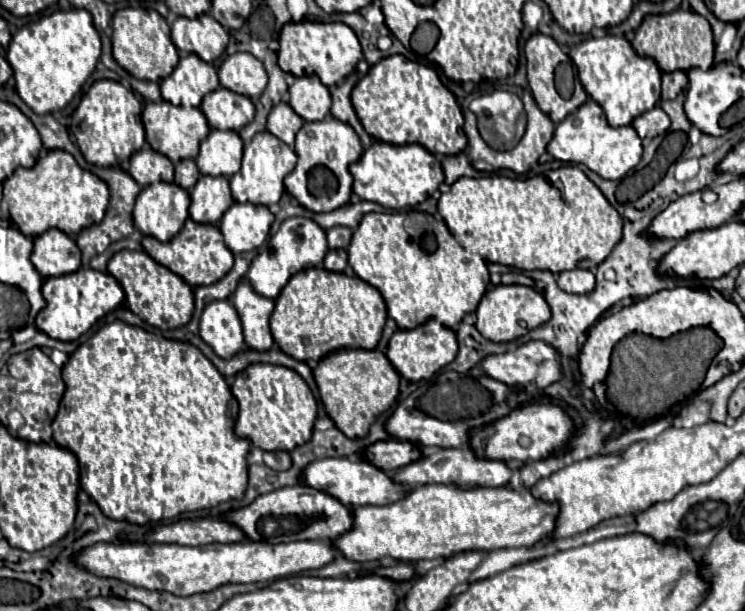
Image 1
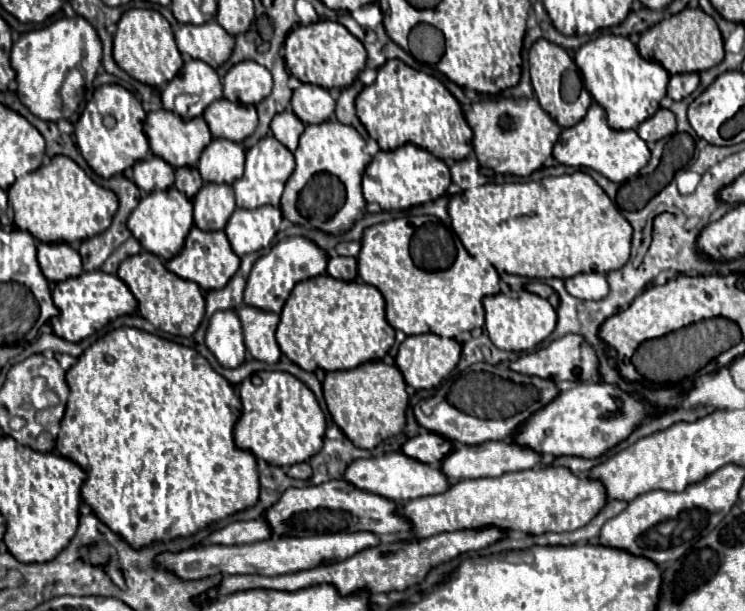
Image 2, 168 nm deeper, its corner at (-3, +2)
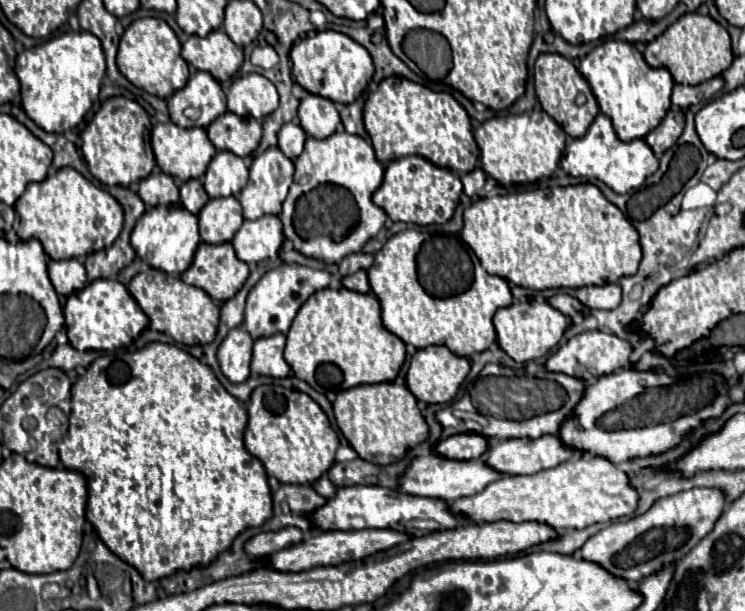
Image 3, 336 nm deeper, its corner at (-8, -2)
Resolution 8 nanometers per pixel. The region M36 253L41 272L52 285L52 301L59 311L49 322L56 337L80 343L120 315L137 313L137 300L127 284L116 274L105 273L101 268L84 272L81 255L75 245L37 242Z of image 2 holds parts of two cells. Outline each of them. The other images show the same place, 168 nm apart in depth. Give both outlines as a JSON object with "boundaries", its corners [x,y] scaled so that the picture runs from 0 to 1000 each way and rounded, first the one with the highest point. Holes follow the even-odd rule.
{"boundaries":[[[[50,396],[50,426],[68,466],[111,447],[109,417],[90,396]]],[[[136,439],[70,466],[70,493],[79,509],[66,527],[72,547],[97,561],[107,561],[161,516],[184,512],[185,499],[170,465],[156,448],[141,447]]]]}

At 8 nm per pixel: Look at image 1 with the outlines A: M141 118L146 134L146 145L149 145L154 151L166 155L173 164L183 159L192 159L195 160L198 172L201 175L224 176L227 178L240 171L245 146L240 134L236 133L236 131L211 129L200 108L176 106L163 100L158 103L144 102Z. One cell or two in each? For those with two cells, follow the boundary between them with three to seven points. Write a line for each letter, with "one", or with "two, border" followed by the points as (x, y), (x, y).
A: two, border (211, 129), (199, 143), (195, 159)

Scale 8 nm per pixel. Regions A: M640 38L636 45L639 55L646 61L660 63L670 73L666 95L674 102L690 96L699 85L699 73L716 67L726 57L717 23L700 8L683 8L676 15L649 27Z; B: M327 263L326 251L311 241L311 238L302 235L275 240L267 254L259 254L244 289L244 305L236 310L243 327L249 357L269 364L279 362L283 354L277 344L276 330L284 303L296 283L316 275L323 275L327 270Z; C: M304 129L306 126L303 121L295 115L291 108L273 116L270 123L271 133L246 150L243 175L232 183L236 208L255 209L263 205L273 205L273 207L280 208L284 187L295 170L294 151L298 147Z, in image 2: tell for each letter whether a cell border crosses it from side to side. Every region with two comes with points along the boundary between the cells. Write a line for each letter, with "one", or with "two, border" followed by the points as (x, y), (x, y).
A: two, border (698, 74), (696, 72), (679, 72), (670, 75)
B: two, border (244, 304), (250, 304), (279, 314)
C: two, border (270, 133), (282, 142), (293, 152)

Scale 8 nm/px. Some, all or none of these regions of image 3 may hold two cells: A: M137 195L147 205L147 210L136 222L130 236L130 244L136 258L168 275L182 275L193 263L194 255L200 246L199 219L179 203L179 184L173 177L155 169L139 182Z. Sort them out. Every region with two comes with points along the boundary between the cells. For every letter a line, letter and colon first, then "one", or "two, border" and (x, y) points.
A: two, border (178, 202), (176, 201), (168, 206), (148, 207)

